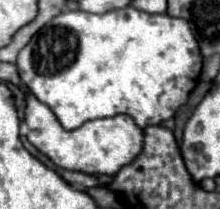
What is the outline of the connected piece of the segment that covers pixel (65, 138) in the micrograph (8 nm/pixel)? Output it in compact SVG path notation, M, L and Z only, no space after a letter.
M27 89L27 109L25 121L29 125L27 139L57 167L69 171L83 171L89 175L117 175L125 165L133 163L143 149L143 131L129 115L115 115L107 119L93 119L83 123L79 129L65 131L55 113L37 97L33 97Z

